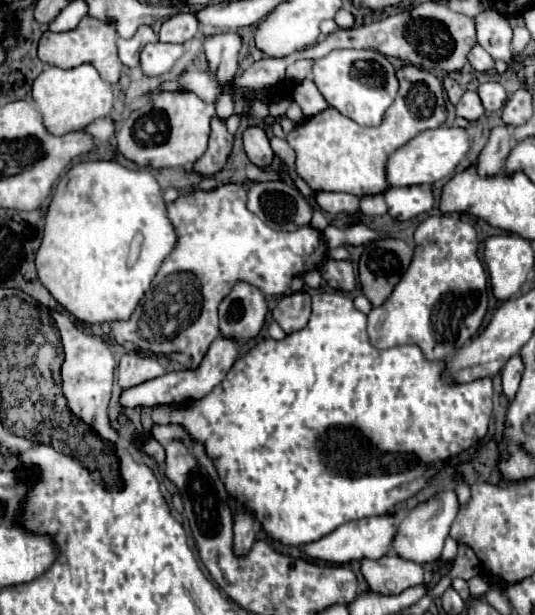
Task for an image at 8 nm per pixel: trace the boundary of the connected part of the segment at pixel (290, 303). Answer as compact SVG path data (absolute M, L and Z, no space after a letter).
M305 291L281 297L277 307L273 309L273 319L281 325L285 333L303 329L309 317L311 317L311 297Z

